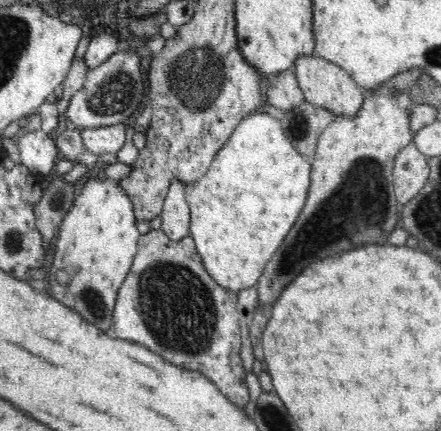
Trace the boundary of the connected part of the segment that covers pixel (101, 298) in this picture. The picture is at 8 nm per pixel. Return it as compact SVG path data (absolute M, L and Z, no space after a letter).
M94 175L80 190L60 226L54 260L48 272L48 292L56 301L76 311L86 322L98 326L100 330L108 330L113 324L119 288L138 252L141 234L136 223L134 205L128 193L118 182L98 179Z

